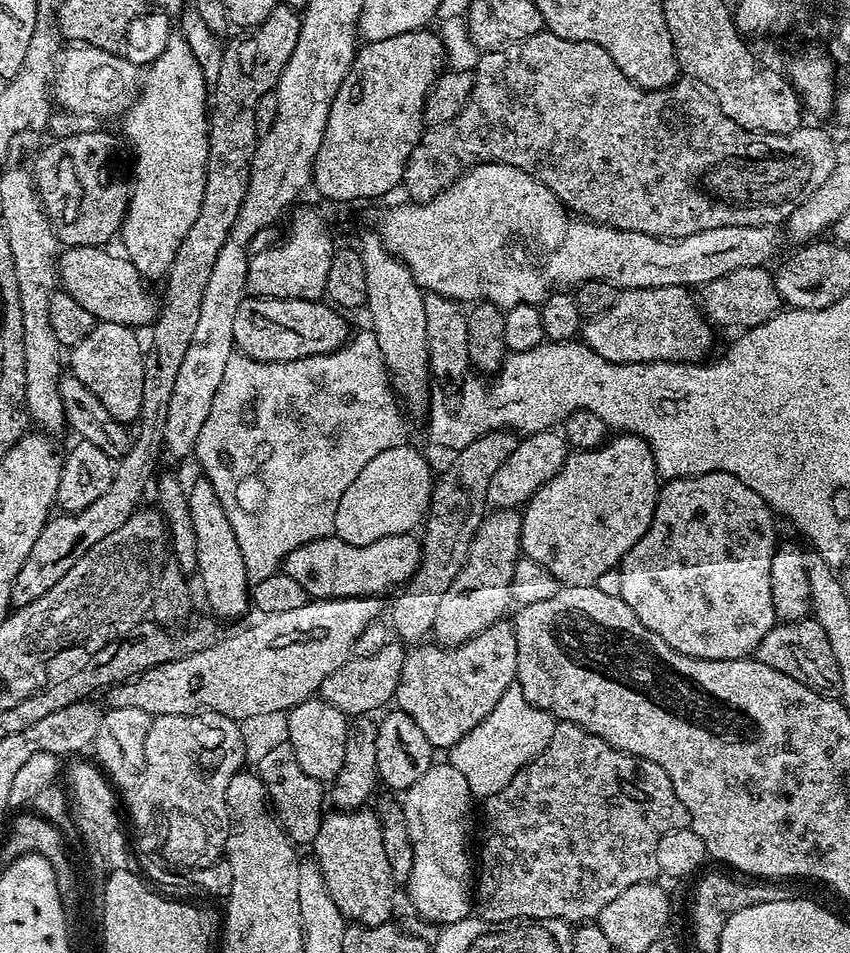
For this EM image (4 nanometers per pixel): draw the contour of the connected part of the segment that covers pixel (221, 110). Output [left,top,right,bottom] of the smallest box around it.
[12,3,302,608]

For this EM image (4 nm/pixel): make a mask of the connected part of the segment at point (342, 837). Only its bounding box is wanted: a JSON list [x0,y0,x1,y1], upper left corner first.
[314,807,398,928]

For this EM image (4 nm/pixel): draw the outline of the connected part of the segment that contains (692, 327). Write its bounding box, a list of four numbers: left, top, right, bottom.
[582,286,712,364]

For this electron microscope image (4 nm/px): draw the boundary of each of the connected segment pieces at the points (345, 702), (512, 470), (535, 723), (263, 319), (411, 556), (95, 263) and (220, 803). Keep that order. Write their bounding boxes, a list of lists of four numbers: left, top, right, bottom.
[[319,640,407,718],[489,430,569,510],[450,682,557,797],[233,295,350,360],[282,534,422,600],[58,246,154,326],[130,710,245,824]]

